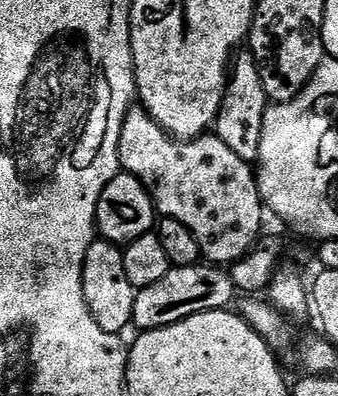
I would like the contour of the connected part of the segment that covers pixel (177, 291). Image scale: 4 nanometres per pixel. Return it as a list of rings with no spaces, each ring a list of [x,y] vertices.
[[[199,263],[192,267],[171,267],[168,275],[164,275],[164,279],[137,290],[136,307],[132,311],[132,325],[138,331],[168,327],[172,323],[188,319],[191,315],[200,315],[204,311],[230,309],[235,301],[236,290],[225,268],[213,263]]]

